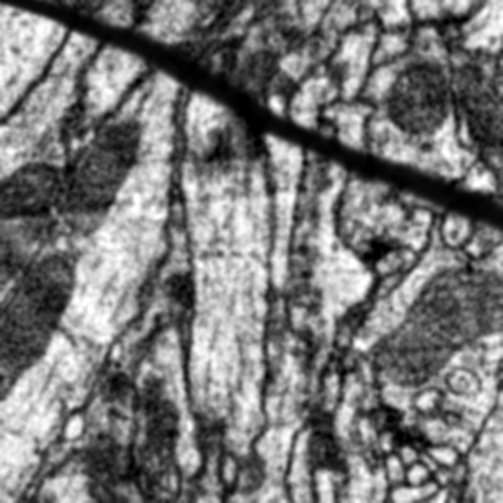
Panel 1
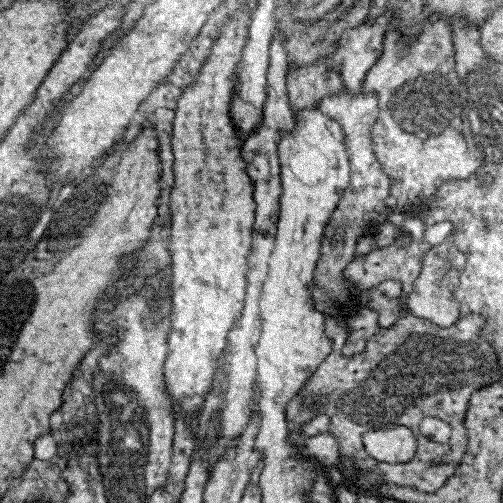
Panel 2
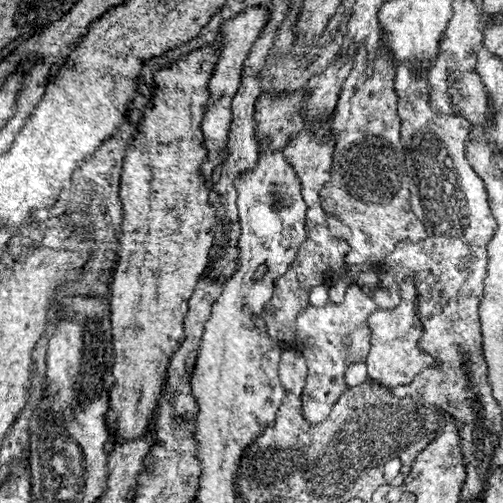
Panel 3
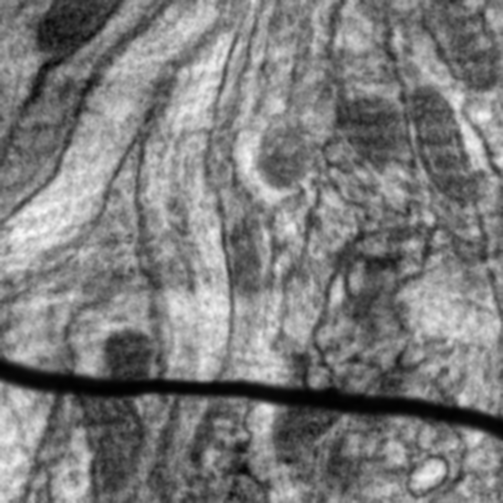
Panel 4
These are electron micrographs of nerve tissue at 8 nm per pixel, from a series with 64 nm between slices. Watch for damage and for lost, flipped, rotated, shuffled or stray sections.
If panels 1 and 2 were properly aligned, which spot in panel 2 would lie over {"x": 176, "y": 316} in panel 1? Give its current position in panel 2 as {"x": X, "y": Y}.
{"x": 149, "y": 336}

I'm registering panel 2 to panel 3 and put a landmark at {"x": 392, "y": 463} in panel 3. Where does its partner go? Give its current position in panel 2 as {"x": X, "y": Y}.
{"x": 439, "y": 399}

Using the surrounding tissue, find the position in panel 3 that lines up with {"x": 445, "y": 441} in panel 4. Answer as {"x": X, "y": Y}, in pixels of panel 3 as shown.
{"x": 401, "y": 500}

